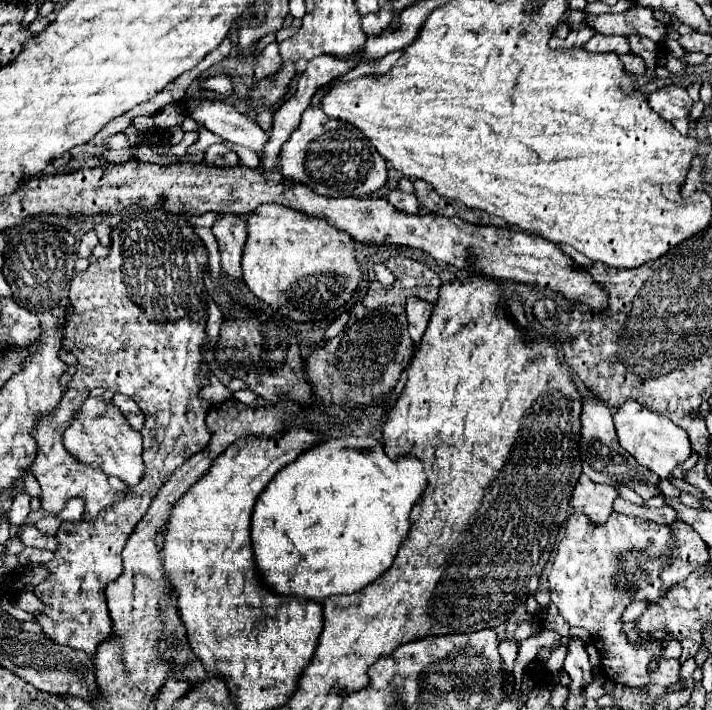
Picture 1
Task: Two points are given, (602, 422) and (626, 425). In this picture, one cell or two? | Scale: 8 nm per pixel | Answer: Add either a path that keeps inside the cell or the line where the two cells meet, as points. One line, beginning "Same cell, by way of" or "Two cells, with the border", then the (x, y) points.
Two cells, with the border (613, 411), (612, 416), (616, 434), (619, 445), (624, 449), (624, 452), (632, 455), (641, 467), (649, 469), (649, 471), (652, 471), (661, 478)

